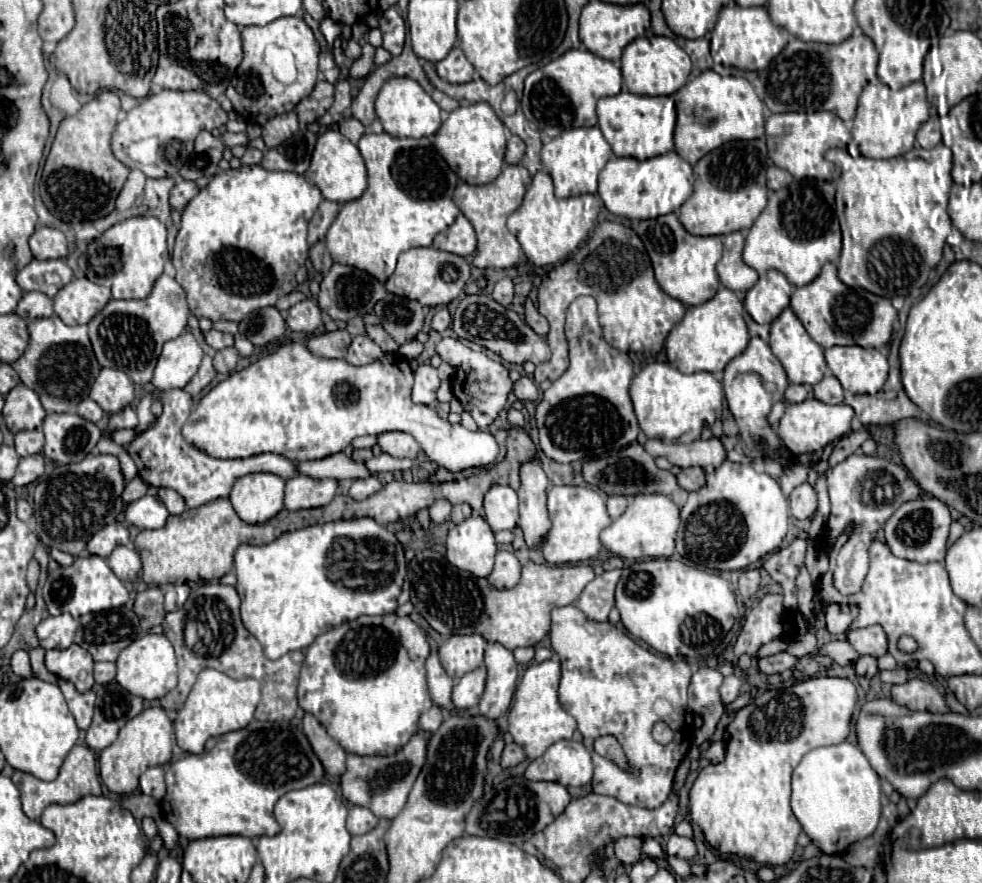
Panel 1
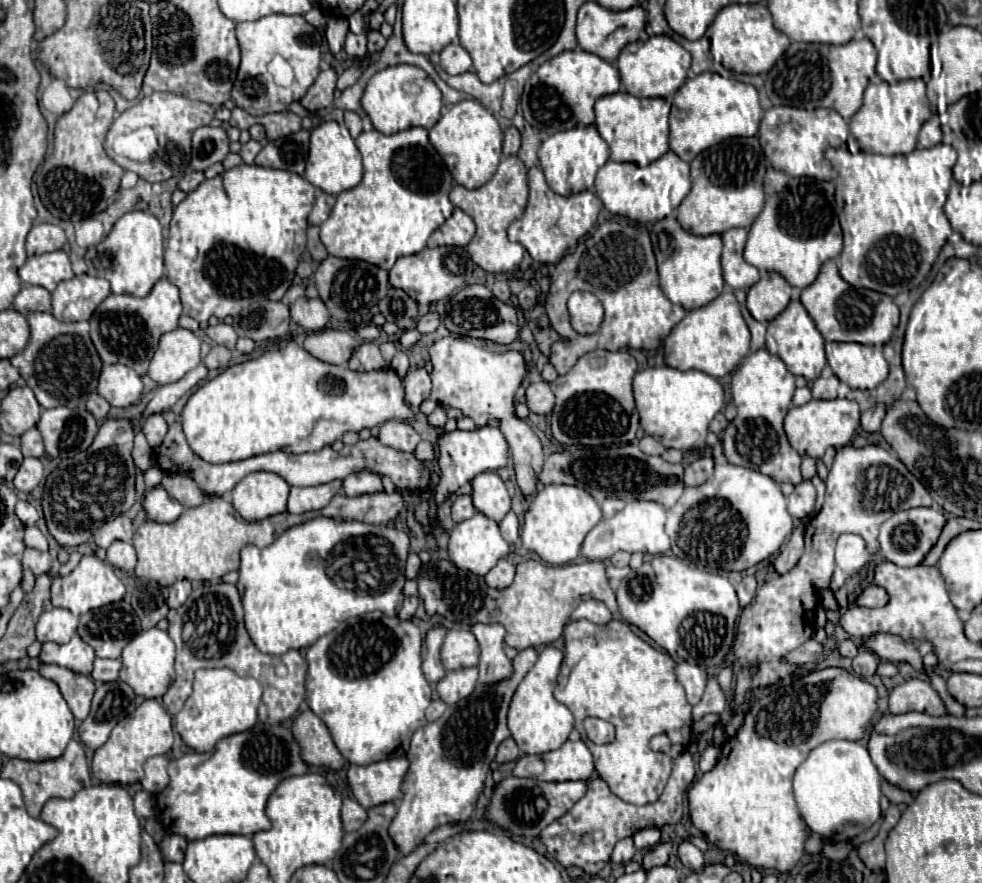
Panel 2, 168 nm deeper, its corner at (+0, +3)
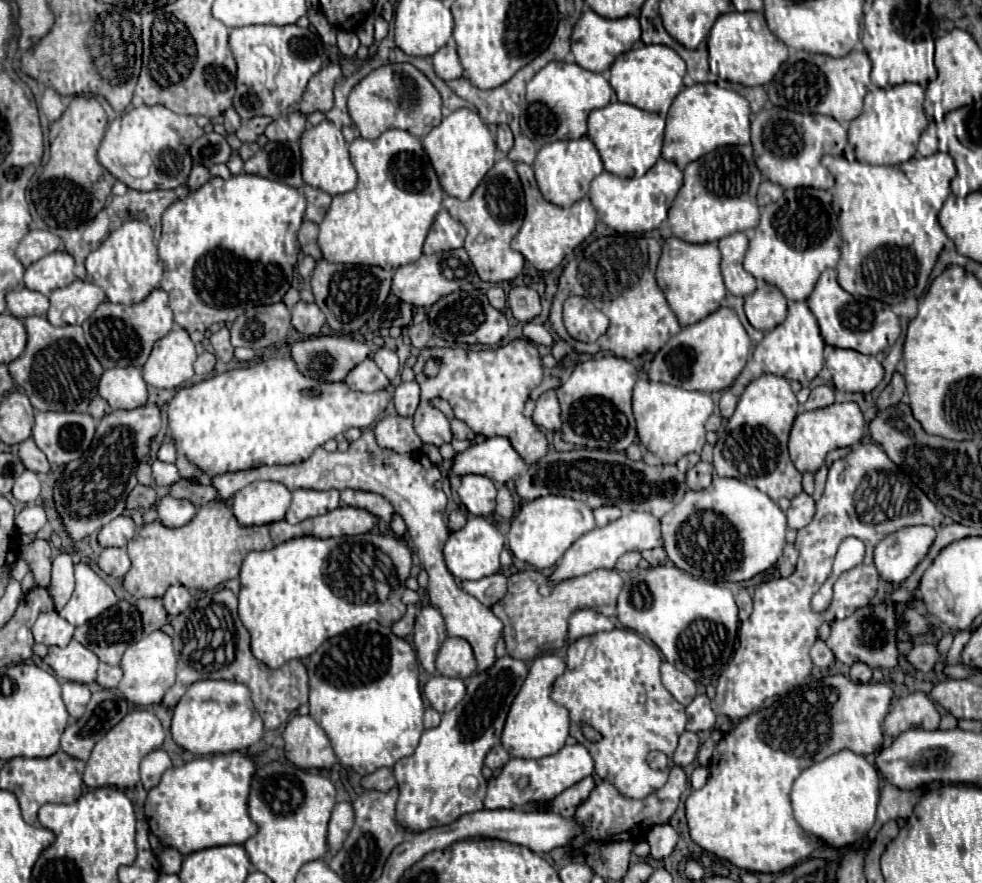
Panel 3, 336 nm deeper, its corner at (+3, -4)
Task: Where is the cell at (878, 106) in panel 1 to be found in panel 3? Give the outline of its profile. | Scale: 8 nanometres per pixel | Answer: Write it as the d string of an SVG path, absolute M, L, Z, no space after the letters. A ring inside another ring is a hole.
M894 85L888 89L868 91L864 111L848 129L848 141L856 151L856 159L872 165L898 165L916 153L922 129L928 127L924 115L924 89L920 85Z

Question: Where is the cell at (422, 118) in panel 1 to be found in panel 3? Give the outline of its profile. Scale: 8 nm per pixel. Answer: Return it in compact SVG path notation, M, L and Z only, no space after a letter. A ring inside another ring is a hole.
M386 65L374 69L362 83L354 87L348 97L348 113L356 123L364 139L376 139L388 129L404 129L416 137L428 135L442 119L442 99L436 87L414 65ZM402 89L414 89L414 97L408 97Z

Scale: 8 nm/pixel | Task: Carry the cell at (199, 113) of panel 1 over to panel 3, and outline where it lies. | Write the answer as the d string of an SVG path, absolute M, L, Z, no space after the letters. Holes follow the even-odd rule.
M140 105L116 117L98 147L98 161L130 189L154 191L184 185L192 169L188 145L204 135L192 115L178 115L164 105Z

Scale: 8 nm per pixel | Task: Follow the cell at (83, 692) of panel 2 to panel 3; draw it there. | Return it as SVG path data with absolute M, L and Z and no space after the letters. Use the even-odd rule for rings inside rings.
M64 681L62 683L62 699L66 703L66 709L70 717L80 719L84 715L84 709L90 701L90 689L84 683L74 683L74 681Z

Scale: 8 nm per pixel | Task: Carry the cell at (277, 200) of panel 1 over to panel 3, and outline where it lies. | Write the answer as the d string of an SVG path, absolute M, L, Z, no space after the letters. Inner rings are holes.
M232 175L230 179L212 177L186 199L172 203L162 215L162 237L158 241L160 263L164 265L162 289L170 295L174 321L186 331L204 333L212 323L228 323L248 307L280 303L292 283L294 265L300 245L296 233L306 211L306 197L284 185L260 175Z

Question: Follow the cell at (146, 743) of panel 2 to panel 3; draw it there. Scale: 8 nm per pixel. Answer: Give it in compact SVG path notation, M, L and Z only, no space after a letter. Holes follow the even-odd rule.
M130 711L116 727L112 727L94 747L86 769L84 769L84 783L92 789L96 787L118 787L130 789L140 781L138 765L140 761L160 749L164 743L164 729L160 719L152 711Z

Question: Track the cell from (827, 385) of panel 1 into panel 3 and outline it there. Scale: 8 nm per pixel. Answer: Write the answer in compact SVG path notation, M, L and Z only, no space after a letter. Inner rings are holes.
M820 385L814 387L808 401L804 403L804 409L822 409L834 403L834 389L830 389L828 385Z

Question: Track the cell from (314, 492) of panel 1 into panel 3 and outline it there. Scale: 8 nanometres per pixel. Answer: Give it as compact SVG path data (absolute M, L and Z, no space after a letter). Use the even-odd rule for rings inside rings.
M298 489L292 493L292 503L286 511L288 523L300 523L310 517L324 515L340 505L340 493L336 489L330 491L306 491Z

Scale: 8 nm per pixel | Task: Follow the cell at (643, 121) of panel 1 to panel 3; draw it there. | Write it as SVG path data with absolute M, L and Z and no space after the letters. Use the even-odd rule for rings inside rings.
M614 101L590 113L588 137L600 151L606 171L618 177L642 177L660 159L664 139L664 119L658 113L642 111L634 105Z

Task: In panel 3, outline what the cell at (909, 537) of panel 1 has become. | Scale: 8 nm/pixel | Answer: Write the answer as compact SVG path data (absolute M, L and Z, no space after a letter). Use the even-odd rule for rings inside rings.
M912 525L884 537L874 549L874 563L882 579L898 585L926 557L934 543L936 529L930 525Z

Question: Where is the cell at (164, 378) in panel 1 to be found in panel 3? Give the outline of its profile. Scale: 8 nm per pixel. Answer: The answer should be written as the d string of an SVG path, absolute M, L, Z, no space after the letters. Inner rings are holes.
M172 329L166 337L156 341L142 377L148 385L158 389L176 389L194 377L196 349L184 329Z

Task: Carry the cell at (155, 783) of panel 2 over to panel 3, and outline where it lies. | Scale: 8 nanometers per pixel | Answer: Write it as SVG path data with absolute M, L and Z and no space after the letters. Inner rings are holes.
M164 749L148 753L144 757L144 761L140 763L140 779L142 779L144 789L148 791L148 789L156 787L160 783L160 777L164 775L164 771L170 767L172 767L172 761Z

